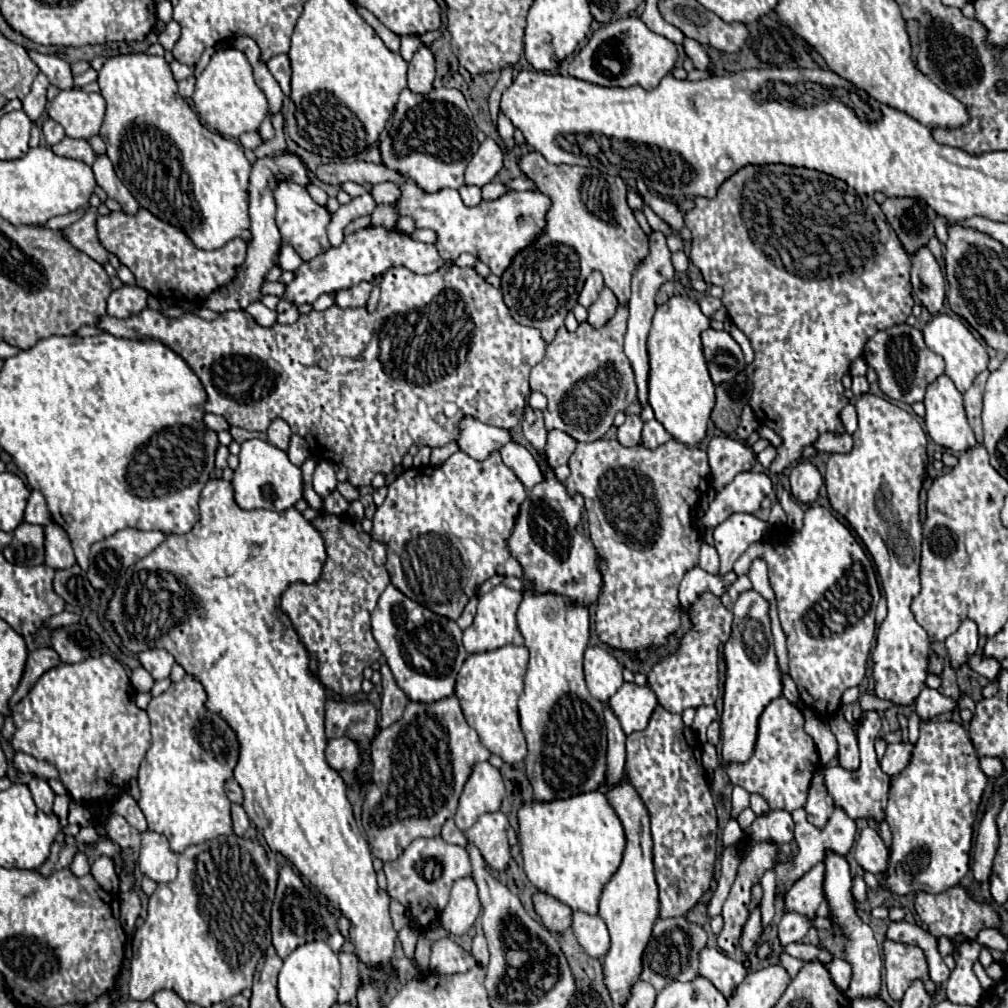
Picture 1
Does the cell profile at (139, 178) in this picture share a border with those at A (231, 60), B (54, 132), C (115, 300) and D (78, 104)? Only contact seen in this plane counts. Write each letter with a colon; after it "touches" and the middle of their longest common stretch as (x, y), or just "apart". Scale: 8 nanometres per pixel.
A: touches (213, 129)
B: apart
C: apart
D: touches (104, 112)

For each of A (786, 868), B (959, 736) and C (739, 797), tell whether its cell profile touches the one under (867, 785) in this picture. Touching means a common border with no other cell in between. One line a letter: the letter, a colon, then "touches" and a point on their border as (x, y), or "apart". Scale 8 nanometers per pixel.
A: touches (844, 811)
B: touches (887, 798)
C: apart

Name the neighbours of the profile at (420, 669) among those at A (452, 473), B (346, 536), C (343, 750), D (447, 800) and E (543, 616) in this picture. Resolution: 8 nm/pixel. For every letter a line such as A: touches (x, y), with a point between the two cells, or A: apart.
A: touches (420, 604)
B: touches (370, 621)
C: apart
D: touches (432, 702)
E: apart

